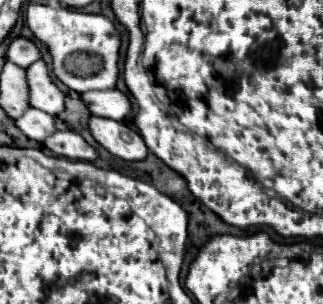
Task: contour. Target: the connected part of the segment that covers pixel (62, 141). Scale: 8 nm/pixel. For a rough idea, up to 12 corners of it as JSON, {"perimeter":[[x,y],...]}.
{"perimeter":[[56,131],[44,145],[60,157],[96,161],[98,149],[74,131]]}

